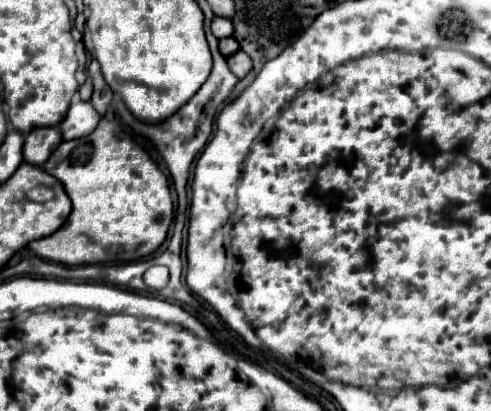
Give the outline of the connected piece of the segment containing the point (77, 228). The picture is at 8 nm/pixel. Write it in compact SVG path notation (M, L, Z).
M114 114L102 116L98 128L90 136L82 136L82 140L62 142L54 150L50 160L44 164L44 170L56 176L64 184L72 200L72 212L62 228L52 236L30 242L30 248L38 256L52 262L60 262L60 264L70 264L70 266L114 262L114 260L130 262L130 260L138 260L142 256L152 254L166 240L168 228L174 218L168 178L158 168L158 164L150 158L150 154L124 134Z

